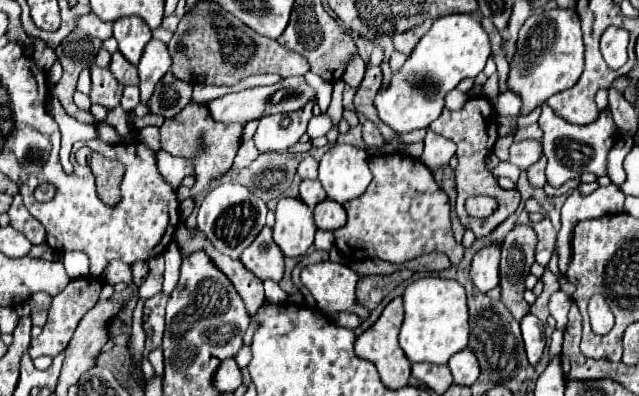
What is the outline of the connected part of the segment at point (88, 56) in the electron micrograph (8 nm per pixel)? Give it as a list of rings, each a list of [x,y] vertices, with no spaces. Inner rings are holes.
[[[70,33],[58,47],[56,47],[56,55],[58,61],[64,69],[64,75],[60,79],[58,85],[52,87],[52,95],[58,97],[58,101],[62,103],[62,107],[66,109],[66,113],[82,123],[94,123],[94,117],[88,111],[82,111],[74,105],[72,101],[72,91],[76,91],[76,81],[82,69],[88,69],[90,63],[94,61],[98,49],[102,47],[102,41],[96,37],[88,37],[86,33]]]

